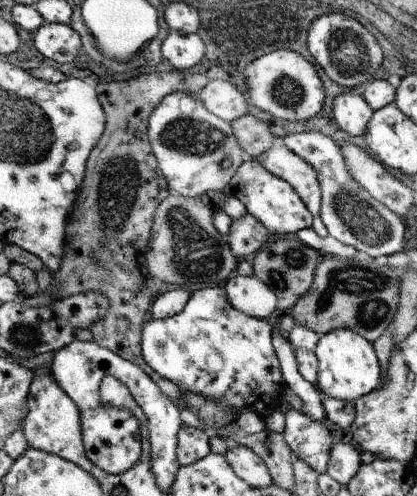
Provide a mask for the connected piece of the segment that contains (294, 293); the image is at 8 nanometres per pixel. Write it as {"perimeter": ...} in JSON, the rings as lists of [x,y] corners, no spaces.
{"perimeter":[[[281,236],[267,241],[264,247],[250,259],[256,279],[265,283],[277,299],[277,308],[289,313],[295,303],[307,293],[313,283],[317,264],[322,253],[307,246],[296,236]]]}

